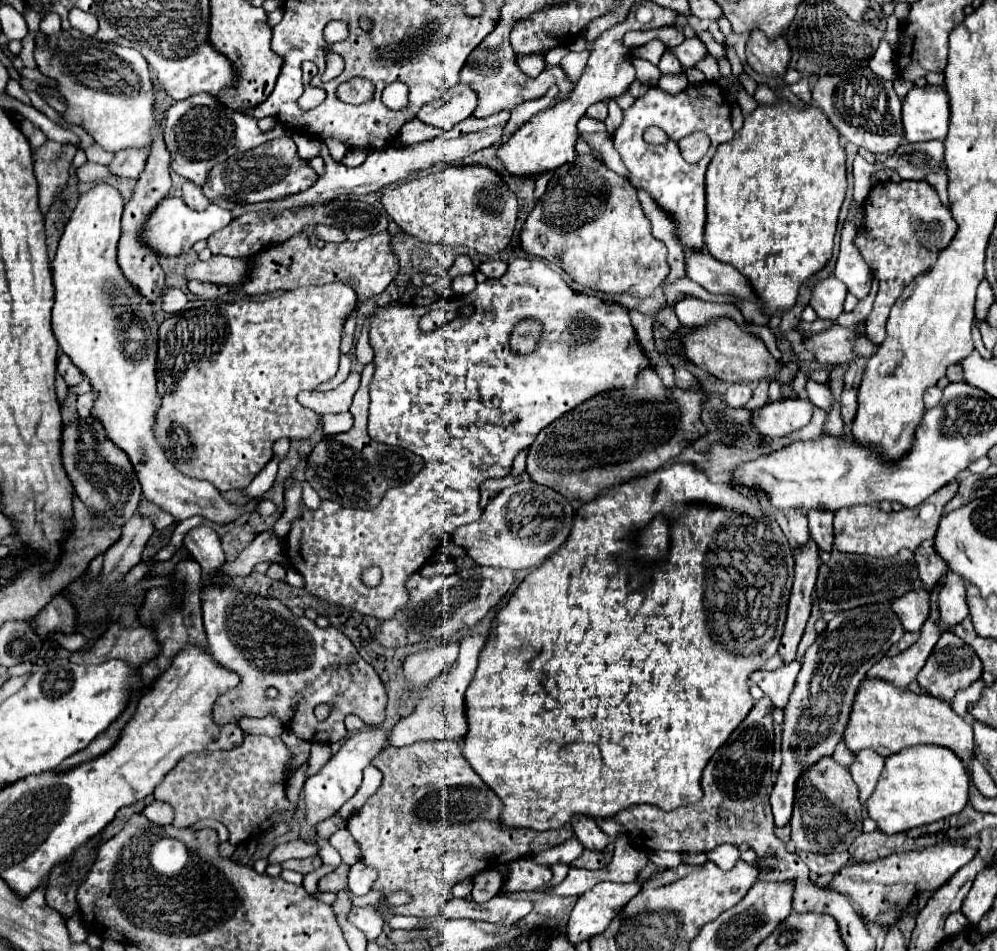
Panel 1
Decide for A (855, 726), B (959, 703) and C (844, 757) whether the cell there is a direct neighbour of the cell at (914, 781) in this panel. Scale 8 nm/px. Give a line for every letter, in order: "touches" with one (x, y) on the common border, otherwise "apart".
A: touches (935, 744)
B: apart
C: apart

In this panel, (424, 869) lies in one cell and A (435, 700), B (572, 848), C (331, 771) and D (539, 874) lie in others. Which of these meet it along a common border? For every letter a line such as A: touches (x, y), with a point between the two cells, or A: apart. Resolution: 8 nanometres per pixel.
A: touches (423, 740)
B: touches (553, 847)
C: touches (378, 754)
D: touches (518, 858)

